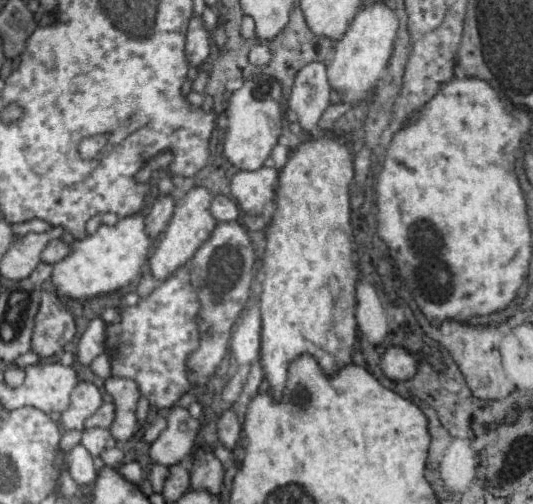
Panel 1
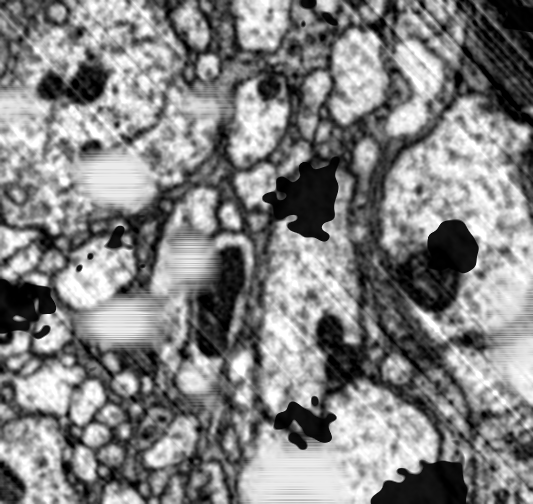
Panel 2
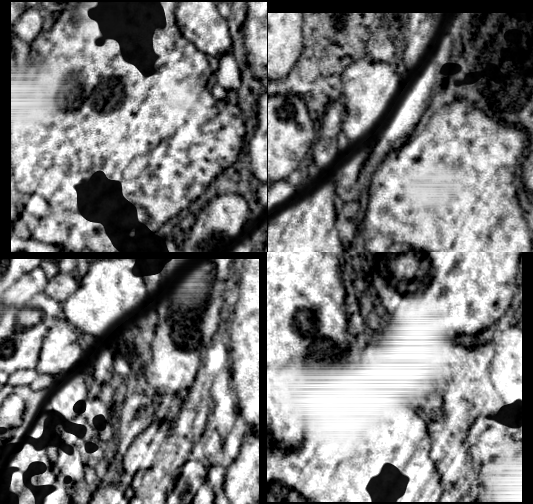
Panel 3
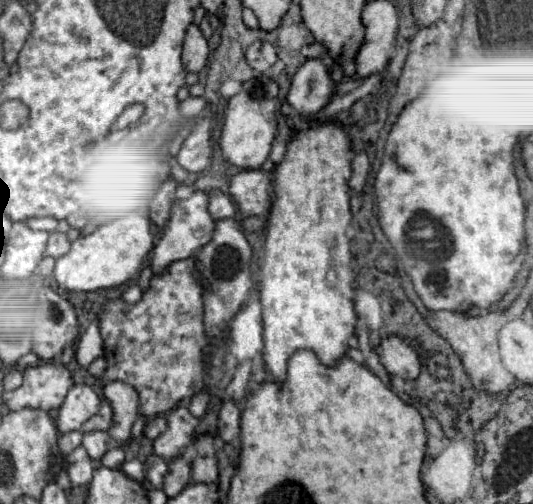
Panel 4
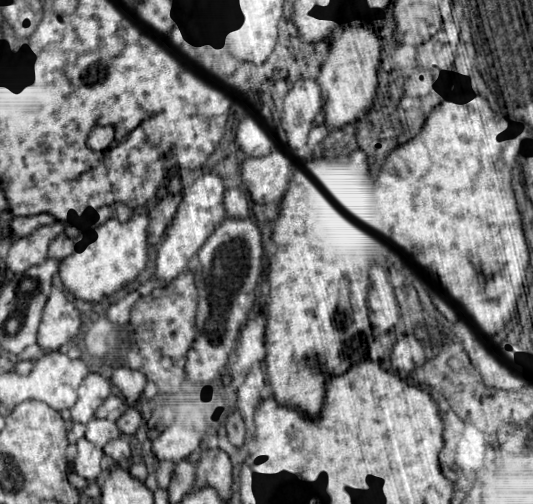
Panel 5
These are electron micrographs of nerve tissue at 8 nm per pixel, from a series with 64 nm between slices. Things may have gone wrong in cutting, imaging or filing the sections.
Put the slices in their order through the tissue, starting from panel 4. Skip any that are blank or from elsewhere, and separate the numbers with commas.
4, 1, 5, 2, 3

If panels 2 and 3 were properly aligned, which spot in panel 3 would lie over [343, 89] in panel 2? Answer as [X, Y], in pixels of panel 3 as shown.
[361, 117]

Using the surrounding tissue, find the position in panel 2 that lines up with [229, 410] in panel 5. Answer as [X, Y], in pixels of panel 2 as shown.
[223, 417]

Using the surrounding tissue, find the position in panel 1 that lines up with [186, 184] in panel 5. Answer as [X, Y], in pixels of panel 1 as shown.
[177, 195]

